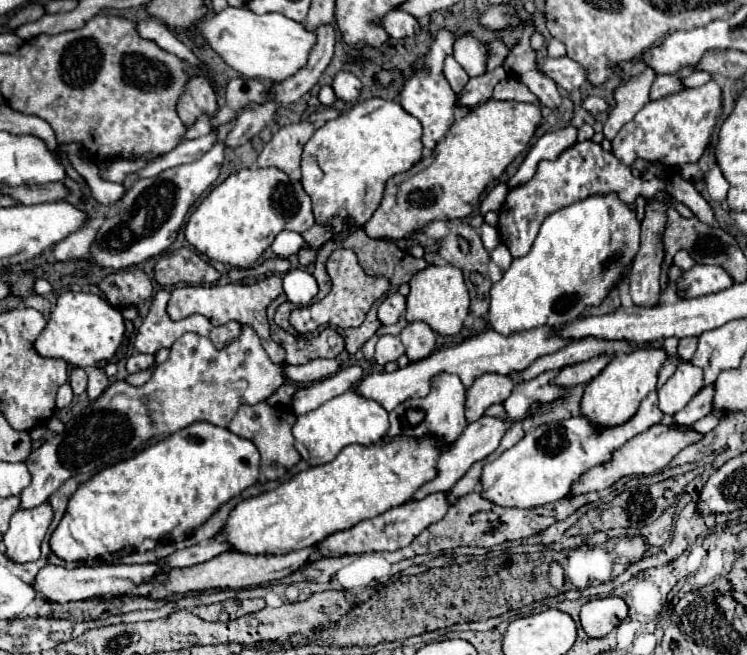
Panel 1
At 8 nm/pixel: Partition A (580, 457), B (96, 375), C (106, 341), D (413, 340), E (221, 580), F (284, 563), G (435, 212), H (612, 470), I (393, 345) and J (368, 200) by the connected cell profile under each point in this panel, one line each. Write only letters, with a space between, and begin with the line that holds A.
A
B
C
D
E F
G
H
I
J

